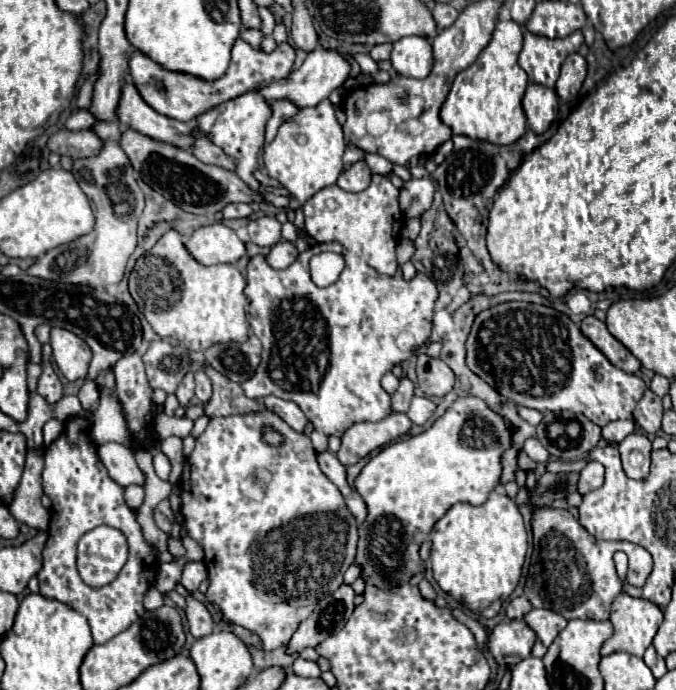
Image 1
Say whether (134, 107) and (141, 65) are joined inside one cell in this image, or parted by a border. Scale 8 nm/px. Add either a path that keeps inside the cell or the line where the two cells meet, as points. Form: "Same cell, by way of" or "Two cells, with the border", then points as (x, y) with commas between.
Two cells, with the border (128, 80), (132, 81), (135, 89), (142, 96), (143, 101), (154, 108), (156, 112), (180, 122), (194, 123)

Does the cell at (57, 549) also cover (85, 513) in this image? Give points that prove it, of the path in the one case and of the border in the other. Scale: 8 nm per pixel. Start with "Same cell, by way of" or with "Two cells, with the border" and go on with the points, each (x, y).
Same cell, by way of (75, 531)

